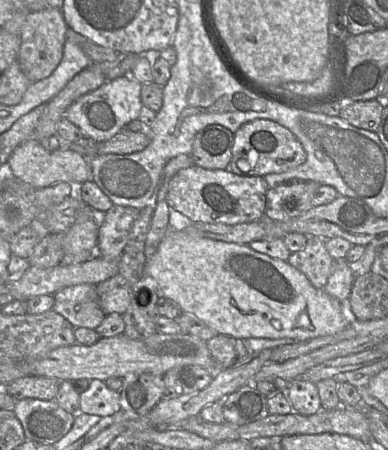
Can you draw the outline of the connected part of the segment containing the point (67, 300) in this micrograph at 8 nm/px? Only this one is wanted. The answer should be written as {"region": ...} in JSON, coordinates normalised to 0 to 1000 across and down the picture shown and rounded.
{"region":[[[204,631],[157,642],[139,653],[134,689],[173,709],[191,729],[245,733],[273,704],[253,676],[245,636]]]}

